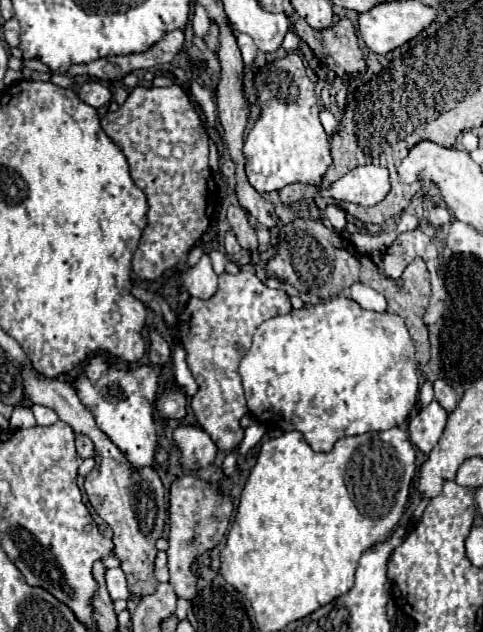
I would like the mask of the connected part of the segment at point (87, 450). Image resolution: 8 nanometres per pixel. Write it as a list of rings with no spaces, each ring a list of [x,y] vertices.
[[[76,436],[76,450],[80,454],[80,458],[92,458],[94,456],[94,444],[88,436]]]

